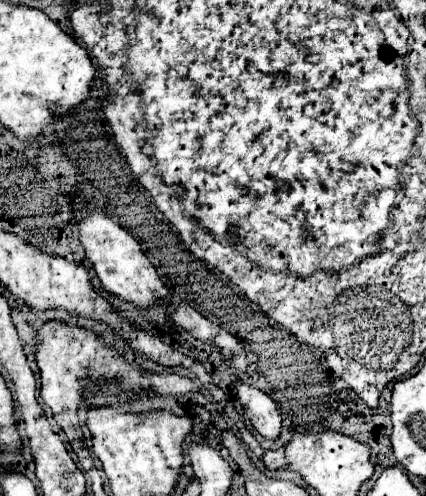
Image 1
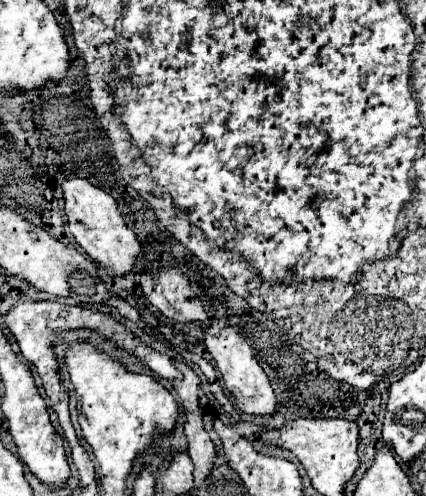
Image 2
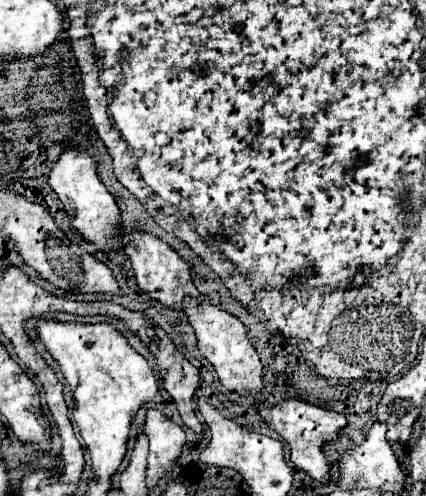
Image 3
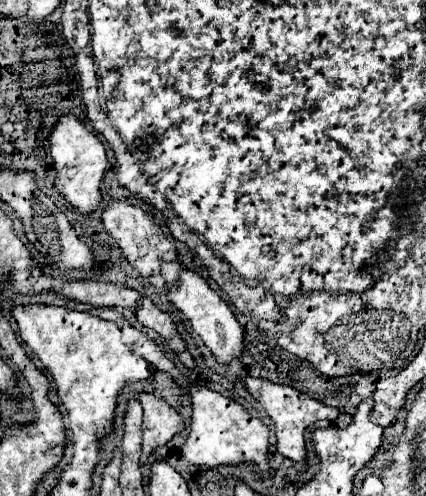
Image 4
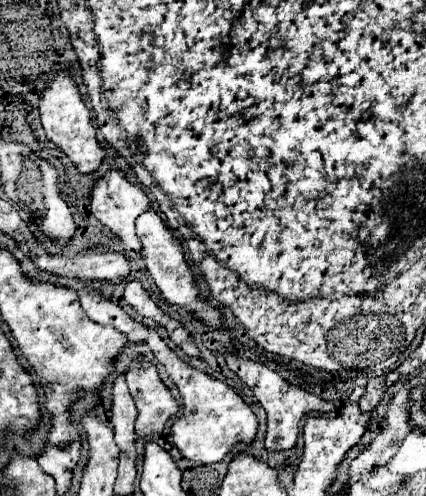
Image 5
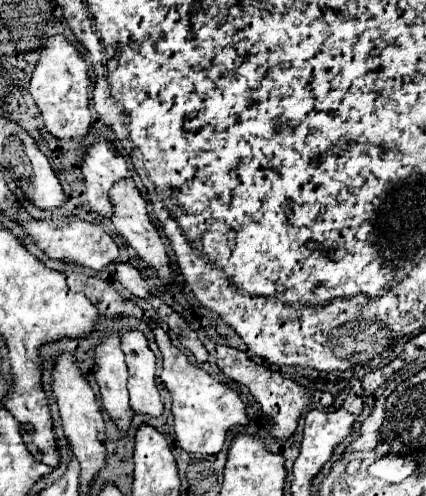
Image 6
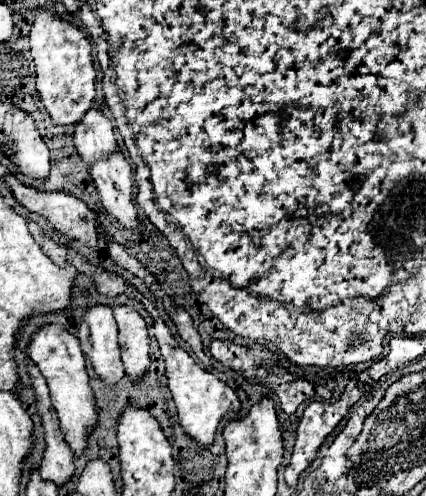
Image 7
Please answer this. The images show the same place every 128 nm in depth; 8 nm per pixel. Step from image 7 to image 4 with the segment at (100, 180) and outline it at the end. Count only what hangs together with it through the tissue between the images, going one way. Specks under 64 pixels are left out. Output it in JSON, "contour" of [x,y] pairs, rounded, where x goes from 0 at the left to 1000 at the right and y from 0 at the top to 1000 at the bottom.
{"contour":[[[385,524],[376,528],[376,540],[380,540],[380,560],[390,565],[390,601],[446,645],[451,661],[460,665],[460,673],[469,673],[469,681],[498,706],[507,726],[531,734],[559,722],[568,710],[573,673],[554,637],[545,633],[535,613],[516,601],[516,593],[493,585],[488,569],[469,552],[432,540],[423,524],[404,524],[404,528]]]}

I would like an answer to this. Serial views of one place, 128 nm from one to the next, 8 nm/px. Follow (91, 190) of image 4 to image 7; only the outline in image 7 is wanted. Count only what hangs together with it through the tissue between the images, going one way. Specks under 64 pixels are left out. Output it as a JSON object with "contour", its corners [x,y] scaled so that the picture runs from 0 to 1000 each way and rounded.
{"contour":[[[94,20],[70,60],[70,109],[85,129],[85,177],[122,246],[178,250],[225,194],[225,141],[211,81],[155,36]]]}

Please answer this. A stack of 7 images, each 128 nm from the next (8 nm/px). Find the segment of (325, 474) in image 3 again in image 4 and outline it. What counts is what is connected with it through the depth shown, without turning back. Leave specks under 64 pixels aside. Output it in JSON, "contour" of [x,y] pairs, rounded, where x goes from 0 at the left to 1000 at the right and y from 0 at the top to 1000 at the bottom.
{"contour":[[[577,758],[573,762],[573,774],[582,782],[582,790],[615,815],[615,823],[629,831],[629,839],[638,843],[643,851],[643,863],[648,863],[648,903],[662,919],[690,927],[690,931],[704,931],[718,923],[718,907],[714,907],[714,867],[742,851],[742,847],[789,847],[793,839],[793,827],[779,823],[779,819],[761,819],[756,810],[728,802],[723,794],[709,794],[700,790],[695,782],[681,782],[681,778],[667,778],[667,774],[643,774],[634,766],[615,766],[615,762],[592,762],[592,758]]]}

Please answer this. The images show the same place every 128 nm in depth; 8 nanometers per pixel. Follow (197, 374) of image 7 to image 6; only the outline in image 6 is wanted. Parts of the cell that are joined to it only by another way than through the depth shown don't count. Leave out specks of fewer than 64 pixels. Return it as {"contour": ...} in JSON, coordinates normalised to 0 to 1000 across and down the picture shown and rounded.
{"contour":[[[357,653],[357,665],[366,694],[385,718],[380,766],[404,794],[404,839],[408,839],[408,871],[418,899],[432,903],[437,911],[460,911],[474,919],[516,911],[531,867],[554,855],[568,859],[582,855],[573,810],[563,806],[554,786],[516,774],[484,746],[446,734],[441,718],[399,690],[394,673],[371,653]]]}

